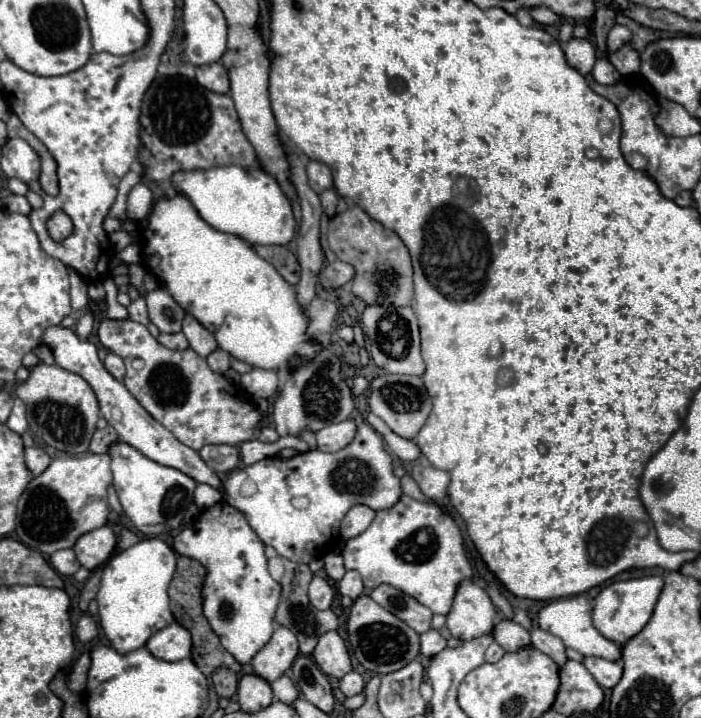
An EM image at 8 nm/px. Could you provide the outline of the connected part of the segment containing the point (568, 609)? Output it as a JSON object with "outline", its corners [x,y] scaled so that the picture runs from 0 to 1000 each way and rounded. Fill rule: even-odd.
{"outline":[[[813,830],[805,836],[790,836],[782,844],[776,844],[767,855],[767,869],[773,877],[802,889],[802,894],[807,897],[807,903],[813,900],[825,900],[825,905],[833,914],[853,914],[853,916],[864,916],[864,919],[884,919],[884,903],[879,894],[862,889],[845,869],[845,841],[839,833],[833,830]]]}

